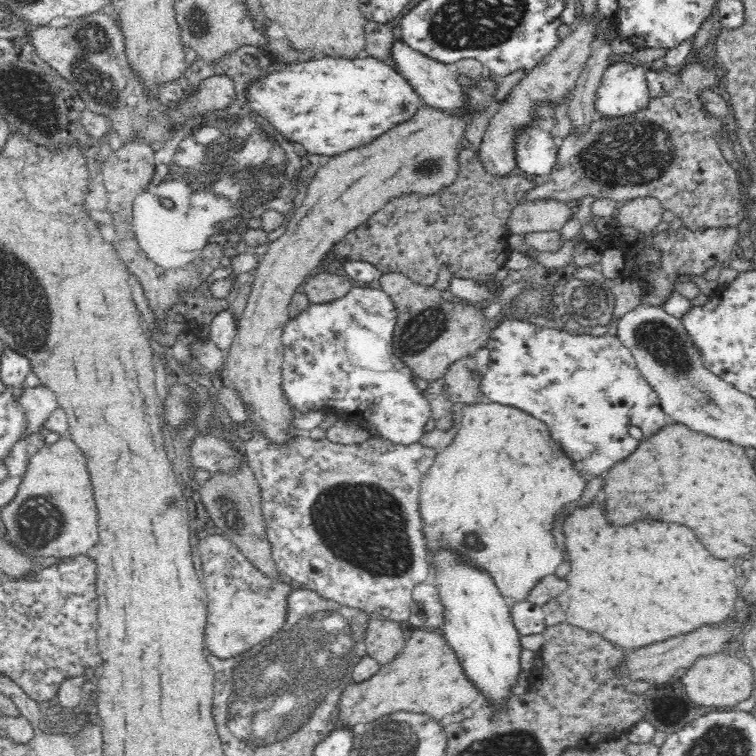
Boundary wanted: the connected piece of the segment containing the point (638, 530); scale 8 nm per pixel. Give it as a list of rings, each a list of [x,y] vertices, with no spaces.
[[[590,502],[586,506],[578,506],[574,508],[566,518],[564,518],[564,538],[566,538],[566,556],[570,560],[570,572],[564,577],[566,580],[566,588],[555,596],[560,608],[564,610],[566,614],[566,621],[574,626],[594,631],[609,639],[614,645],[622,647],[624,650],[634,650],[632,646],[636,646],[636,649],[642,648],[642,646],[648,646],[652,642],[660,642],[660,640],[666,640],[670,636],[678,636],[678,634],[684,634],[684,632],[690,632],[694,628],[698,628],[700,624],[718,623],[718,625],[725,621],[730,615],[734,614],[734,604],[738,598],[738,592],[741,584],[736,579],[735,569],[728,564],[727,560],[720,560],[720,558],[714,558],[706,548],[704,544],[698,540],[698,536],[694,534],[692,528],[688,526],[680,526],[680,524],[674,524],[674,522],[662,522],[662,520],[636,520],[632,524],[626,524],[626,526],[616,526],[612,524],[612,520],[608,518],[608,514],[604,512],[604,506],[600,502]]]

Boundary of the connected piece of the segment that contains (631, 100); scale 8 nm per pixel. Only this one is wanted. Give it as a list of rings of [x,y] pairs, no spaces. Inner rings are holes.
[[[631,60],[611,64],[595,93],[596,112],[611,117],[643,109],[650,100],[647,70],[647,66]]]

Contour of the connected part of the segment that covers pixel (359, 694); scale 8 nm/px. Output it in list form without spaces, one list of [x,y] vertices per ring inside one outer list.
[[[407,627],[406,644],[398,656],[392,662],[381,665],[368,680],[351,681],[340,696],[340,705],[344,725],[354,727],[399,710],[411,713],[426,711],[432,717],[442,719],[446,714],[454,715],[470,706],[480,693],[480,687],[466,675],[460,659],[447,644],[442,632]]]

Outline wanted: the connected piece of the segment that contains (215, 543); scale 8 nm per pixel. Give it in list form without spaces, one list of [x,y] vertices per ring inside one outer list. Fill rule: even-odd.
[[[211,536],[199,542],[199,557],[204,572],[205,592],[208,592],[206,651],[222,659],[246,655],[252,648],[258,648],[271,639],[283,628],[288,614],[288,594],[297,587],[294,582],[284,575],[270,577],[263,574],[244,555],[236,544],[226,537]]]

